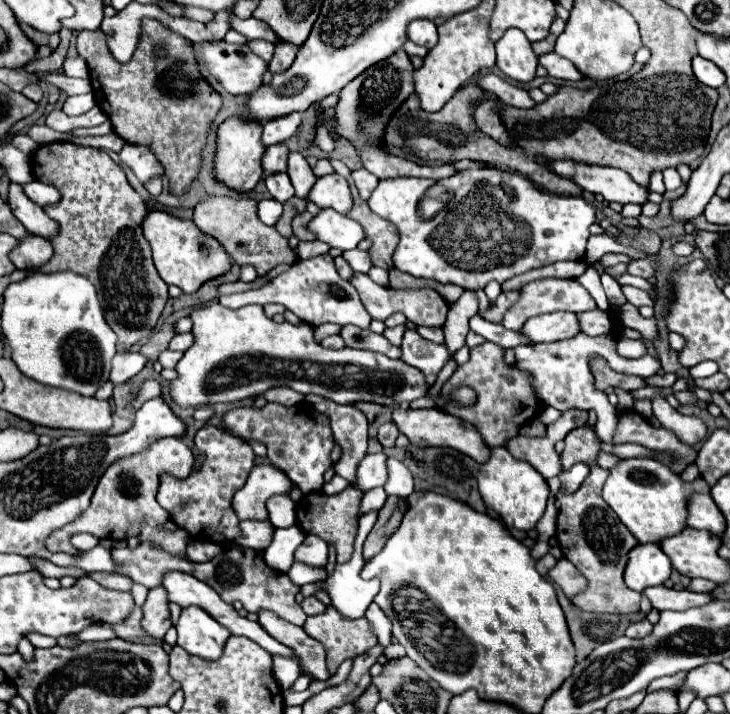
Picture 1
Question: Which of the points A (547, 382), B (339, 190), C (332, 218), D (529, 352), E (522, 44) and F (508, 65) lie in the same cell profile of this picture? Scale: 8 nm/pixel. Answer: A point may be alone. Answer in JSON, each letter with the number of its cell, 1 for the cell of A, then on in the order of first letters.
{"A":1,"B":2,"C":3,"D":1,"E":4,"F":4}

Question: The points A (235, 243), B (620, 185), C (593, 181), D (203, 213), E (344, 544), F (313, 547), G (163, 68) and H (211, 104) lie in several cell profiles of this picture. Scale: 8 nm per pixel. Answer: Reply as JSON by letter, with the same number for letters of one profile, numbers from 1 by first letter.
{"A":1,"B":2,"C":2,"D":1,"E":3,"F":4,"G":5,"H":5}

